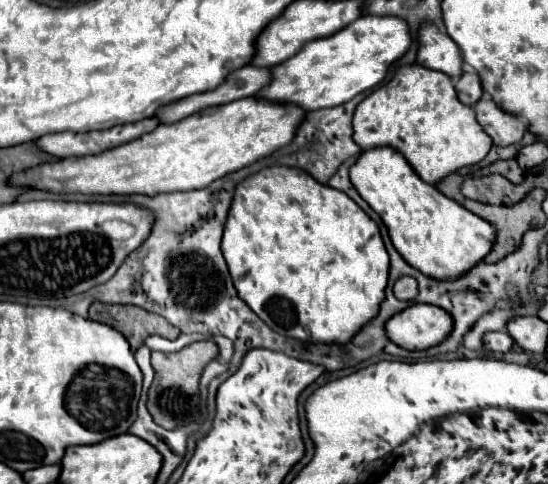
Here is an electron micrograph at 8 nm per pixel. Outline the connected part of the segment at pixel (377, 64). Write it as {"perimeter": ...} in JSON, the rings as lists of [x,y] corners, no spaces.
{"perimeter":[[[361,16],[333,36],[307,42],[299,54],[275,66],[275,70],[279,70],[279,78],[275,78],[275,82],[271,82],[271,86],[267,86],[259,96],[273,102],[291,102],[307,112],[339,106],[381,84],[389,66],[403,58],[409,48],[411,34],[407,20],[397,16]]]}

